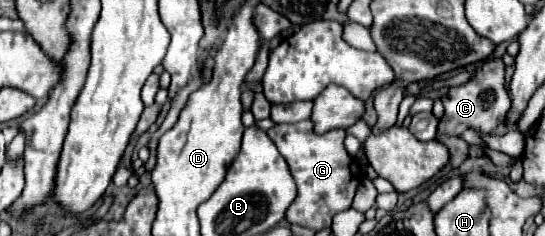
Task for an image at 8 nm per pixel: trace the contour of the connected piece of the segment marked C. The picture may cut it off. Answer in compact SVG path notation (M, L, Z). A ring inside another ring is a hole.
M500 58L488 60L482 64L480 72L464 86L454 86L442 96L444 116L440 118L438 132L446 136L460 136L464 130L476 130L490 134L498 124L506 120L506 112L510 110L510 96L504 88L504 62Z

